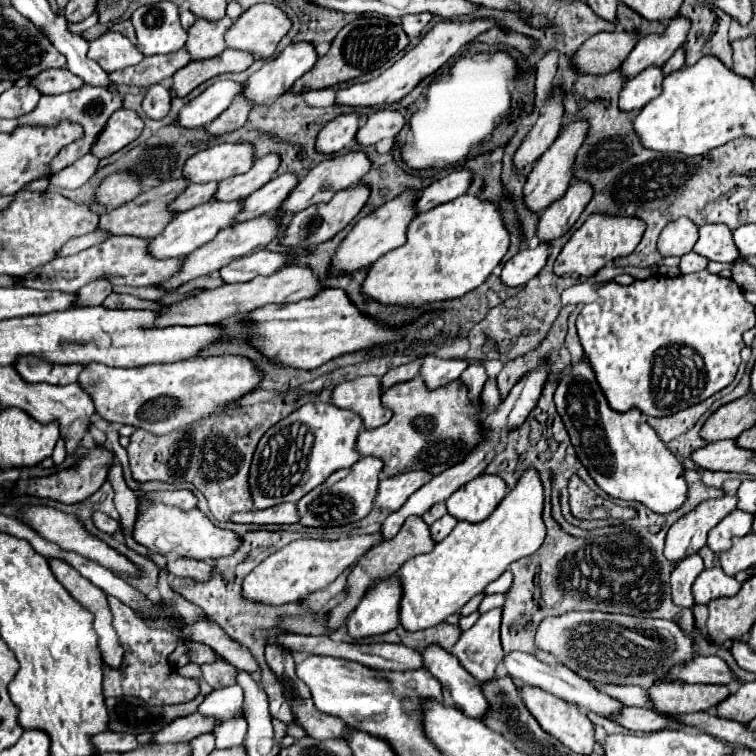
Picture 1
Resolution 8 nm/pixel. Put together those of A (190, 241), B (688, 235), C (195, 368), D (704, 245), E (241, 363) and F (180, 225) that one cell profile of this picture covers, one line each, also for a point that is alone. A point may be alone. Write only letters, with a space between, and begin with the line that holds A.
A F
B
C E
D

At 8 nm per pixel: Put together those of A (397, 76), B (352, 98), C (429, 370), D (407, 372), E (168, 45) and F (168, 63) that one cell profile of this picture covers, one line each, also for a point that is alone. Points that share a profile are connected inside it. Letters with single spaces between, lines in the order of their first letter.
A B
C
D
E
F

